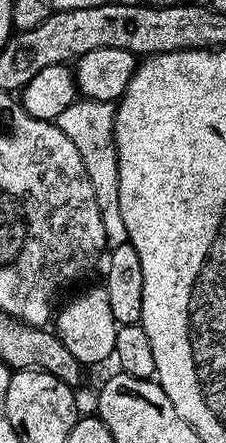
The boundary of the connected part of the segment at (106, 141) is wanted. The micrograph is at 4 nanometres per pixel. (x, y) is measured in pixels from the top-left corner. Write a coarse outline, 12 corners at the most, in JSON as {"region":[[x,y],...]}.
{"region":[[80,98],[53,121],[77,145],[108,248],[127,242],[112,104]]}

